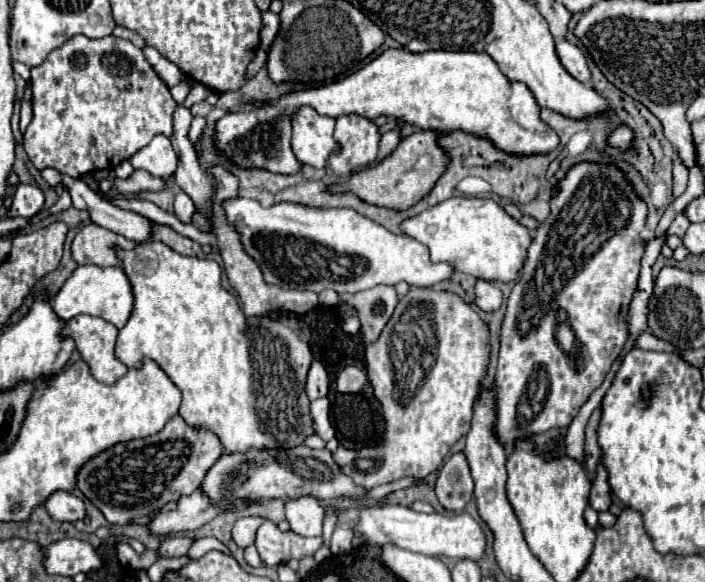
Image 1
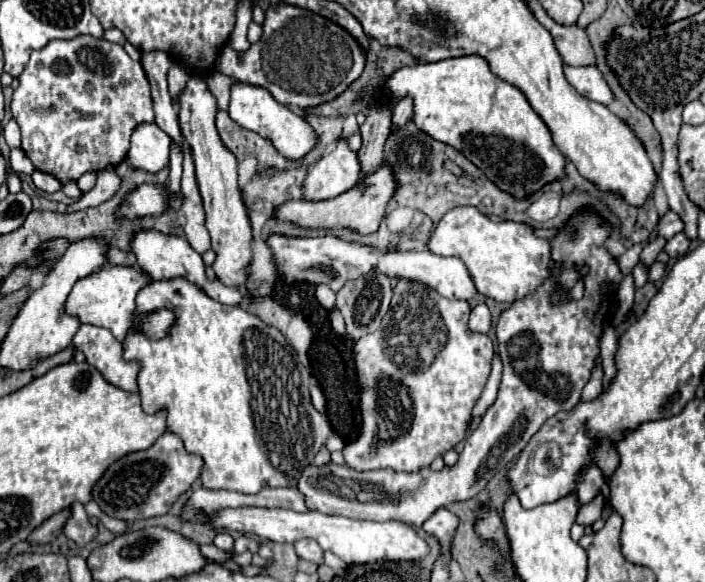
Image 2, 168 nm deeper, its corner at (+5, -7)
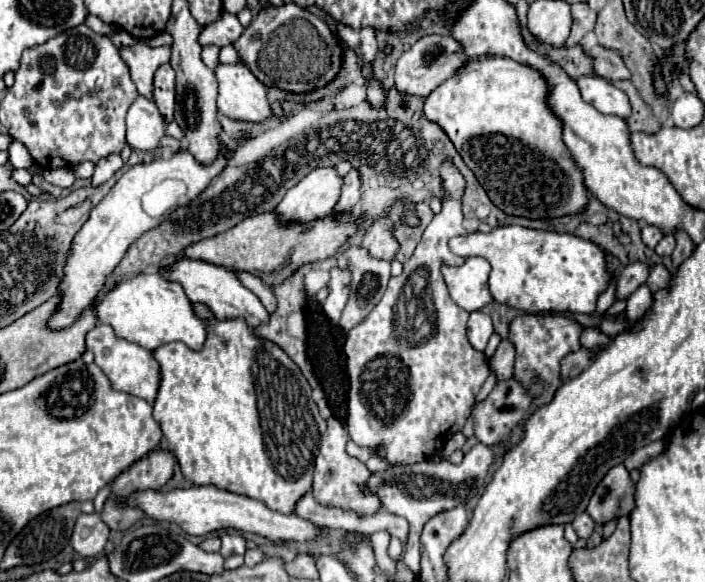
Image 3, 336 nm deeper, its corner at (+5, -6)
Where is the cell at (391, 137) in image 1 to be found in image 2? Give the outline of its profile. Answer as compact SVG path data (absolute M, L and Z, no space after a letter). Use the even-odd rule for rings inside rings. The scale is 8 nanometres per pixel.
M403 97L395 103L395 111L393 111L393 127L399 129L403 127L413 115L413 103L411 103L411 97Z

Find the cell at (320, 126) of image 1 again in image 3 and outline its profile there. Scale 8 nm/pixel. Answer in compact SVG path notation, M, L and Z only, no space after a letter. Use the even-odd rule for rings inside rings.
M219 64L215 68L215 76L219 82L219 98L217 108L223 116L239 122L263 122L273 116L271 104L267 100L267 88L251 74L251 70L243 64Z

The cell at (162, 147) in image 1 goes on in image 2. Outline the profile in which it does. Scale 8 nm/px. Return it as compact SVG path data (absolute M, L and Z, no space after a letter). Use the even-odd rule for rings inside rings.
M141 123L131 133L127 163L129 167L157 173L169 165L169 145L171 137L157 123Z

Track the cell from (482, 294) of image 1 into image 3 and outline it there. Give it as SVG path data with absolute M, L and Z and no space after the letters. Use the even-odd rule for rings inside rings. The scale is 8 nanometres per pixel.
M481 310L471 312L469 322L467 322L467 336L469 336L469 342L471 342L477 350L485 350L485 346L487 346L491 334L493 334L491 318L489 318L485 312L481 312Z

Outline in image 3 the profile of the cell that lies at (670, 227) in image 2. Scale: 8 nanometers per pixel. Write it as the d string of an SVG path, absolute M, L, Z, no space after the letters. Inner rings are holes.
M643 224L641 226L641 236L643 236L643 242L649 246L649 248L655 248L657 242L665 236L661 228L657 226L651 226L651 224Z

